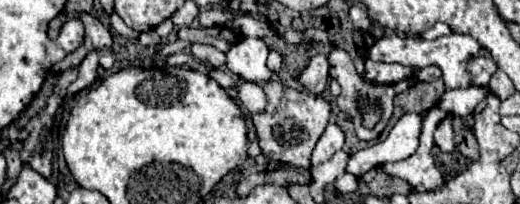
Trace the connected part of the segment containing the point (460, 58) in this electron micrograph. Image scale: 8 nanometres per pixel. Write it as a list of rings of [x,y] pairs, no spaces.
[[[452,33],[448,37],[438,37],[434,41],[426,41],[420,37],[400,37],[400,35],[390,35],[382,37],[376,41],[368,57],[372,61],[382,61],[382,63],[400,63],[400,65],[412,65],[412,67],[426,67],[426,65],[438,65],[442,69],[442,79],[446,89],[458,89],[458,87],[468,87],[470,85],[470,73],[468,73],[468,61],[470,57],[480,53],[480,43],[472,39],[470,35],[458,35]]]

